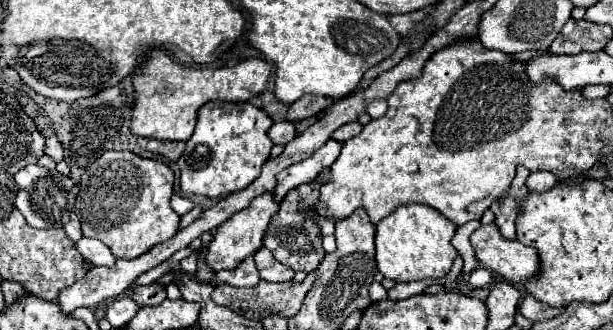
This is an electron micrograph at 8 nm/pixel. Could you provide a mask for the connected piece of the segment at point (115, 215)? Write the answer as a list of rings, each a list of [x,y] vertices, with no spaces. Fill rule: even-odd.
[[[108,151],[100,159],[96,159],[82,175],[80,191],[76,195],[74,211],[82,223],[84,237],[96,237],[106,243],[118,259],[136,259],[138,255],[146,253],[154,245],[162,243],[164,239],[172,239],[178,231],[180,215],[172,211],[170,197],[172,197],[172,183],[174,173],[172,169],[154,159],[138,157],[130,151]]]

